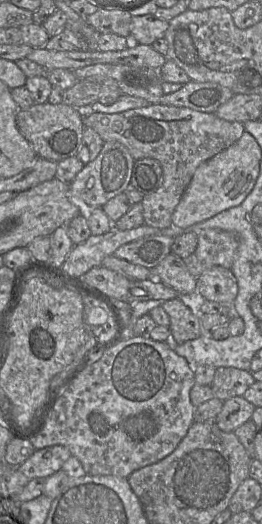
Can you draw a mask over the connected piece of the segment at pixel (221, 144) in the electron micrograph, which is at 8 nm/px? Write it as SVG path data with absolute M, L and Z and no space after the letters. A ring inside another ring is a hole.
M148 104L115 114L83 112L83 124L94 129L101 139L124 145L134 160L156 159L162 167L162 184L153 193L143 195L144 224L158 229L172 226L172 214L199 165L234 144L245 131L243 123L223 120L215 113L185 107Z

